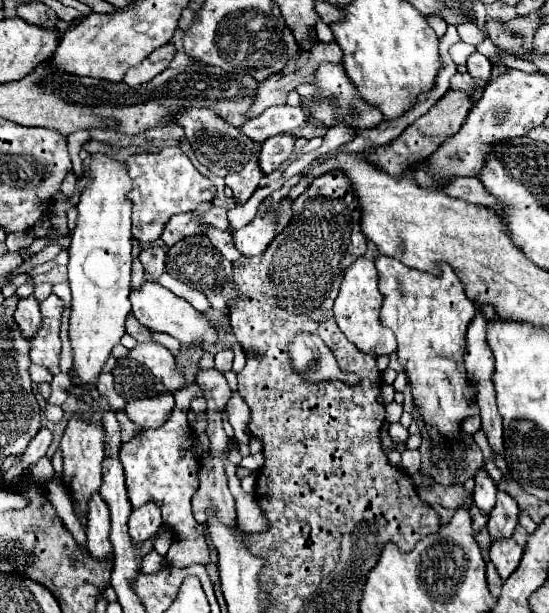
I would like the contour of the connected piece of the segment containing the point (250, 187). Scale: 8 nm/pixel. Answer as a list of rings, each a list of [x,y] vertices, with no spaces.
[[[258,143],[258,149],[252,153],[250,161],[244,165],[244,169],[240,173],[234,173],[234,175],[226,177],[226,185],[230,185],[230,189],[234,193],[234,199],[238,199],[240,203],[248,201],[248,197],[258,189],[258,183],[264,177],[264,173],[260,171],[260,165],[258,165],[260,147],[262,145]]]

